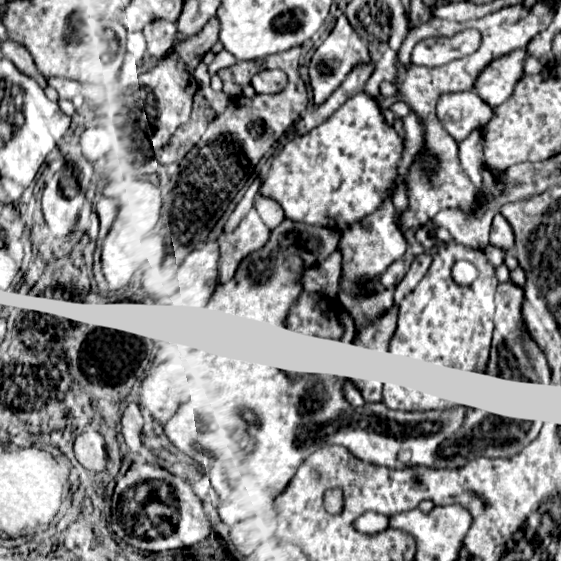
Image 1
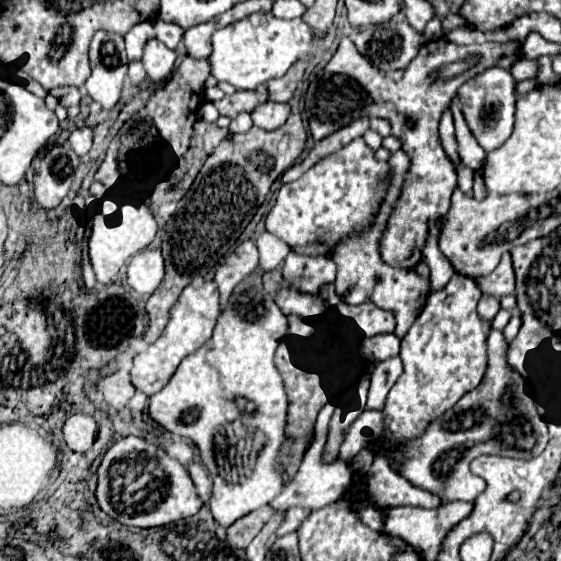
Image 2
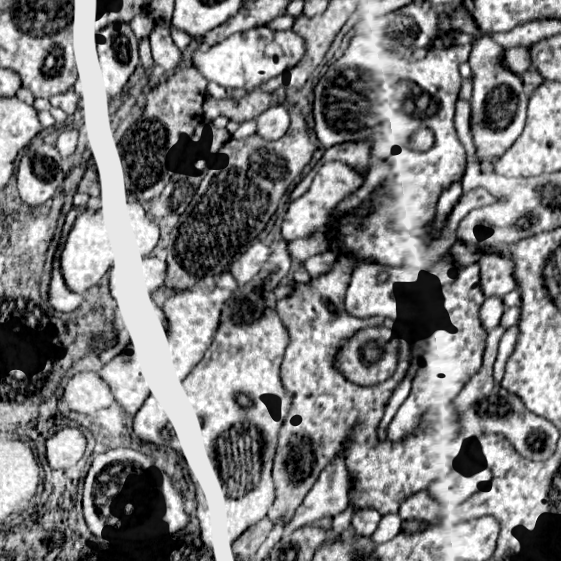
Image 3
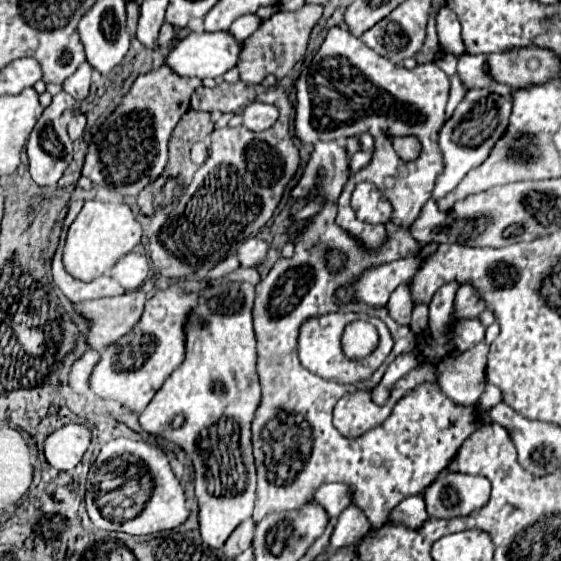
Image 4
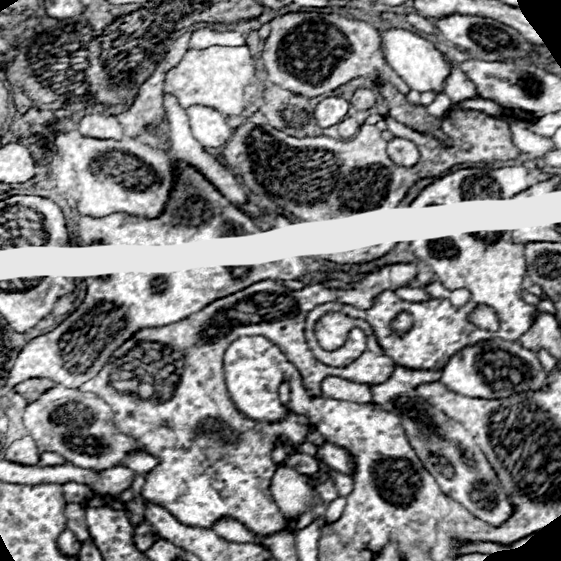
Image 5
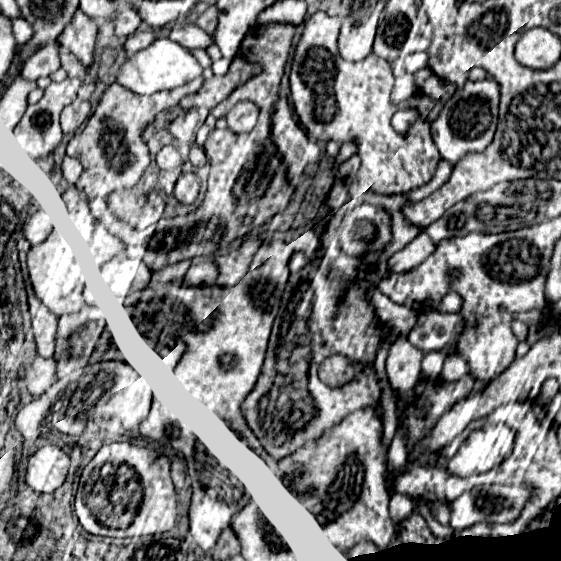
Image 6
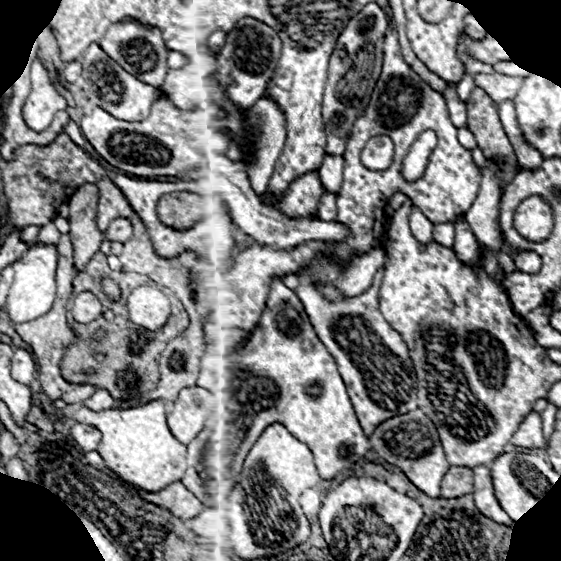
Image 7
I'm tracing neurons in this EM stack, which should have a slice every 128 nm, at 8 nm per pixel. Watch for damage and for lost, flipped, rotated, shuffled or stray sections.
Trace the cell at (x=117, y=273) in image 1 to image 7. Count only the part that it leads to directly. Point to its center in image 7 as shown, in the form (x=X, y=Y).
(x=137, y=446)

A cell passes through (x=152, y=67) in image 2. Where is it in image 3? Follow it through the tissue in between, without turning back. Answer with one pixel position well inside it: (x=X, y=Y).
(x=166, y=56)

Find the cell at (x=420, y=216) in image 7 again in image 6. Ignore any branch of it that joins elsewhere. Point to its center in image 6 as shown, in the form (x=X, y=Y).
(x=404, y=362)

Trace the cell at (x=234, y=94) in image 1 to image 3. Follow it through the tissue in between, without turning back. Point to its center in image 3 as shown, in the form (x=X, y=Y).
(x=257, y=101)

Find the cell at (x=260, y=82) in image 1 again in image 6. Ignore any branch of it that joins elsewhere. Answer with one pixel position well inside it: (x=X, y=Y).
(x=243, y=118)

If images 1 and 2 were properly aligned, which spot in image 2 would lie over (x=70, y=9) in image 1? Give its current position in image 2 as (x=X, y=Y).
(x=58, y=22)

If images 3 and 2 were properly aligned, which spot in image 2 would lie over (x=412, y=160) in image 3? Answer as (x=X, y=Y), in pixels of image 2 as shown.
(x=403, y=170)

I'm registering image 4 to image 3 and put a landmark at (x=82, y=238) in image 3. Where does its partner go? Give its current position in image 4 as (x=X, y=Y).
(x=96, y=227)

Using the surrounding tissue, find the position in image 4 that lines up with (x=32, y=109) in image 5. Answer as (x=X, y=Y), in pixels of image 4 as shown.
(x=21, y=413)

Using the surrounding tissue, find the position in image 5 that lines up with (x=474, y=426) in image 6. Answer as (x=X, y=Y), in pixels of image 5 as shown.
(x=234, y=532)

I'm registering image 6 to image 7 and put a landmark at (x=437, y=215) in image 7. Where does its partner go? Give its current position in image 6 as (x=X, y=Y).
(x=441, y=357)

